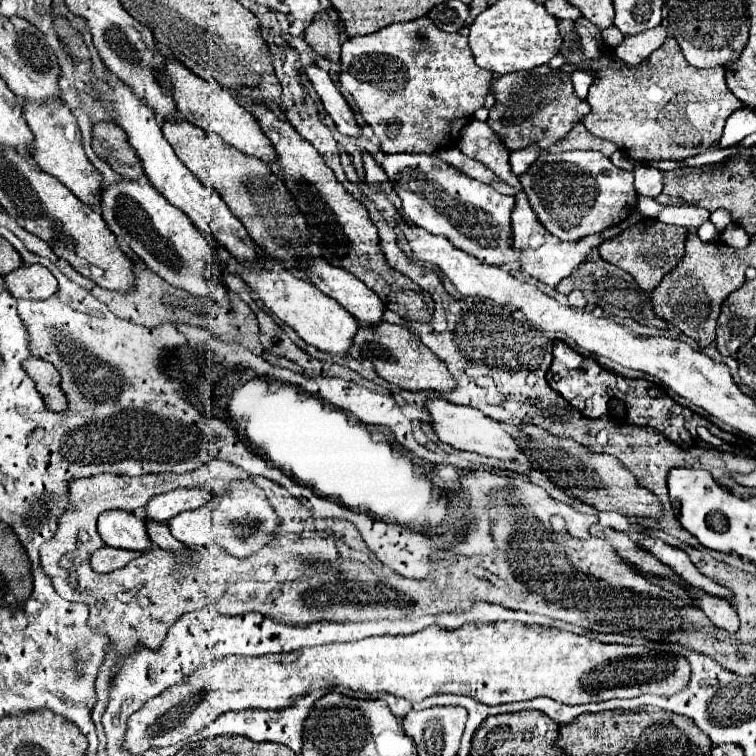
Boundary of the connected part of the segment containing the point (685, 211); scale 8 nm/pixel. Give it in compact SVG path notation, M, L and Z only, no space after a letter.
M665 206L659 212L659 220L677 226L701 226L709 218L709 212L697 206Z

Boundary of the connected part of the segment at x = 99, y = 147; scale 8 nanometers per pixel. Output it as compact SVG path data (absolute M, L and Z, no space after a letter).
M97 122L93 126L93 148L99 158L107 160L115 172L133 180L145 176L135 150L127 144L127 134L113 122Z

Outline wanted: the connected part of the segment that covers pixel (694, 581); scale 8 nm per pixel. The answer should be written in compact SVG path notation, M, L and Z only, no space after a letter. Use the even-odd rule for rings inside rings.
M639 536L639 546L645 548L647 552L651 552L653 556L657 556L663 564L671 566L687 584L695 586L695 588L701 588L705 590L707 594L713 594L713 596L721 596L721 598L729 598L731 592L719 584L715 584L713 580L709 580L707 576L703 576L695 566L693 562L689 560L689 556L679 550L679 548L673 548L661 540L653 540L653 538L643 538Z

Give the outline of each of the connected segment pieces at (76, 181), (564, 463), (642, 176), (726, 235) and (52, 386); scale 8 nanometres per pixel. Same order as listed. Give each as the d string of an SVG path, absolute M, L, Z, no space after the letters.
M49 100L47 104L25 104L23 118L27 120L31 132L35 134L35 162L39 168L53 178L57 178L63 186L67 186L81 202L93 206L101 202L103 192L103 176L89 162L83 146L81 146L81 130L77 126L77 118L69 112L69 108L61 100Z
M523 426L523 434L529 436L523 448L527 458L551 482L567 490L569 496L575 496L577 500L597 510L615 510L625 516L649 516L657 520L663 518L663 506L659 504L655 494L639 486L635 476L627 468L623 468L623 464L611 454L591 452L587 446L581 446L575 440L555 438L537 426Z
M637 164L633 170L635 176L635 190L639 196L649 196L657 198L663 188L663 176L657 168L649 168L643 164Z
M731 224L719 236L720 240L728 246L743 248L750 242L750 237L741 226Z
M35 356L31 360L27 360L23 366L25 366L27 374L35 380L37 390L43 394L47 406L55 412L67 410L67 396L63 396L59 370L51 362L45 362Z

